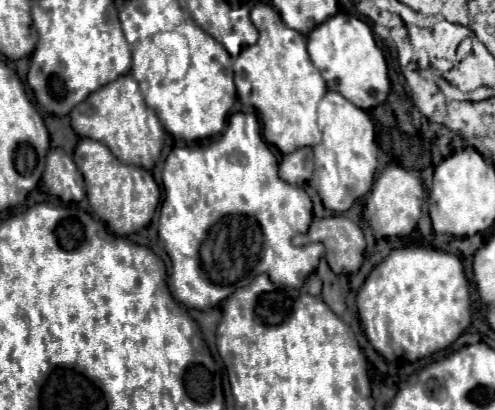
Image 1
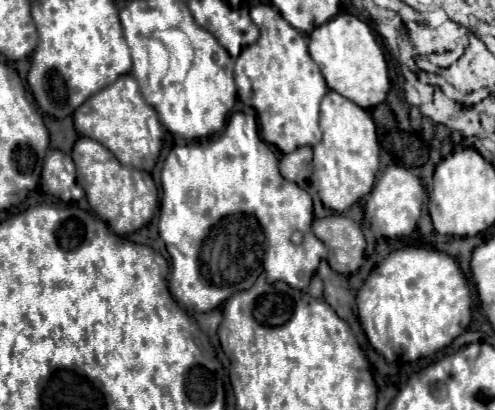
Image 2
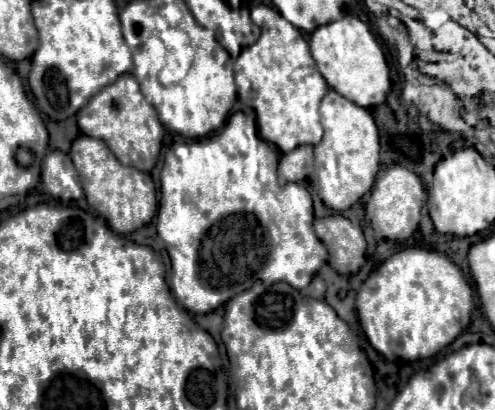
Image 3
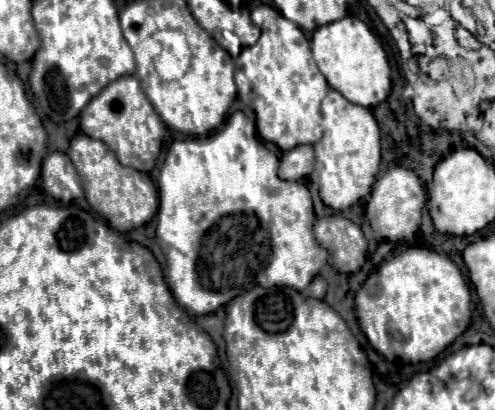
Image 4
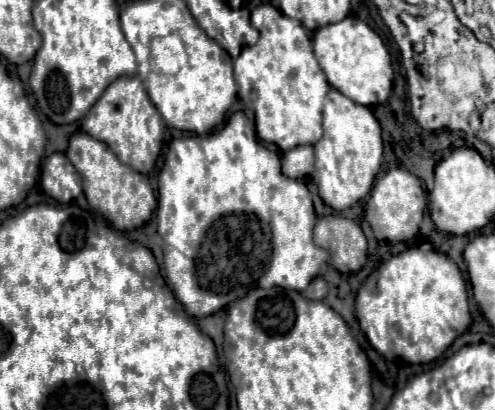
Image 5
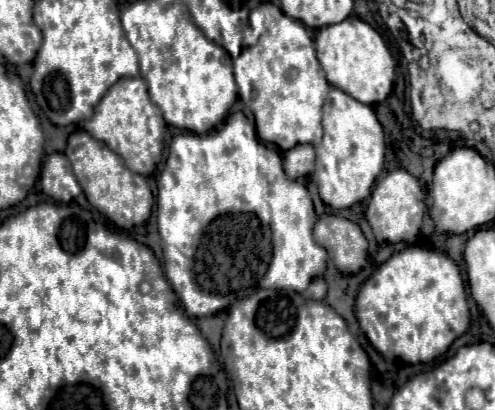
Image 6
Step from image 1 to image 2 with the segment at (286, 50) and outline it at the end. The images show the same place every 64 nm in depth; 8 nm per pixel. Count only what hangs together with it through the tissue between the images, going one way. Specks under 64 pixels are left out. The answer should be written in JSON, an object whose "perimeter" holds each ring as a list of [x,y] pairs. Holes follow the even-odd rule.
{"perimeter":[[[254,6],[250,16],[260,28],[260,38],[240,52],[234,73],[232,70],[239,100],[246,106],[254,106],[262,138],[268,144],[278,146],[282,152],[318,144],[322,138],[318,106],[328,92],[328,86],[320,68],[308,54],[306,36],[292,28],[272,6]]]}

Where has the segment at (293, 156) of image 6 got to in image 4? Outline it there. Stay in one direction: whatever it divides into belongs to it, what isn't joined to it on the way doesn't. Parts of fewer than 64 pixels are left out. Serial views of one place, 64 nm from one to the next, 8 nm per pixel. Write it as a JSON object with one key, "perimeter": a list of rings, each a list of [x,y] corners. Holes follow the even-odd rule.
{"perimeter":[[[296,146],[284,152],[280,160],[278,176],[284,180],[304,180],[314,170],[314,150],[312,146]]]}

